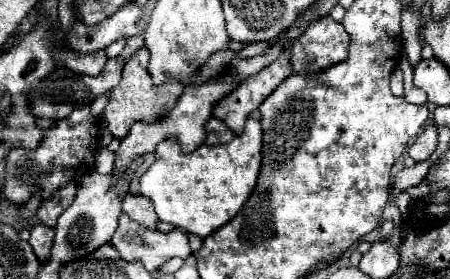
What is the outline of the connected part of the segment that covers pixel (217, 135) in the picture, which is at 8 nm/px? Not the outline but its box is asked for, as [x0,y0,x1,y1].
[205,118,235,144]

